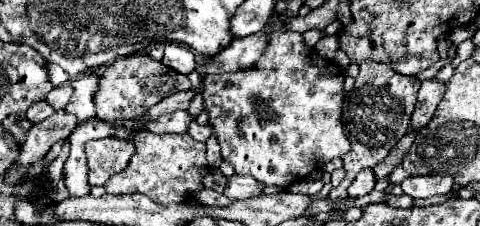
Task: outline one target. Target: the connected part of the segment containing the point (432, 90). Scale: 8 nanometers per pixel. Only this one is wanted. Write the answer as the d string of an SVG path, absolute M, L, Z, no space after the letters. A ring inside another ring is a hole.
M436 78L424 80L420 84L416 114L412 114L412 130L420 130L422 126L426 126L432 120L432 114L436 112L436 106L438 106L440 98L444 96L444 90L446 90L444 86L446 86L446 82L440 82Z

